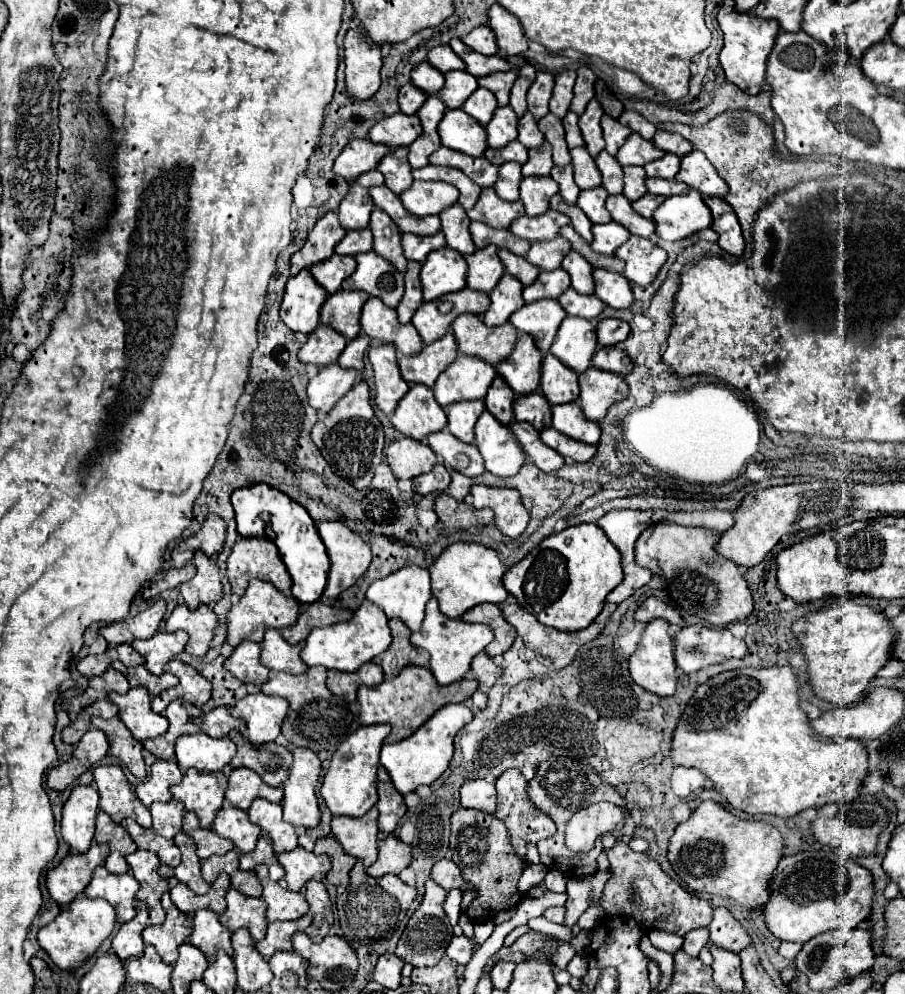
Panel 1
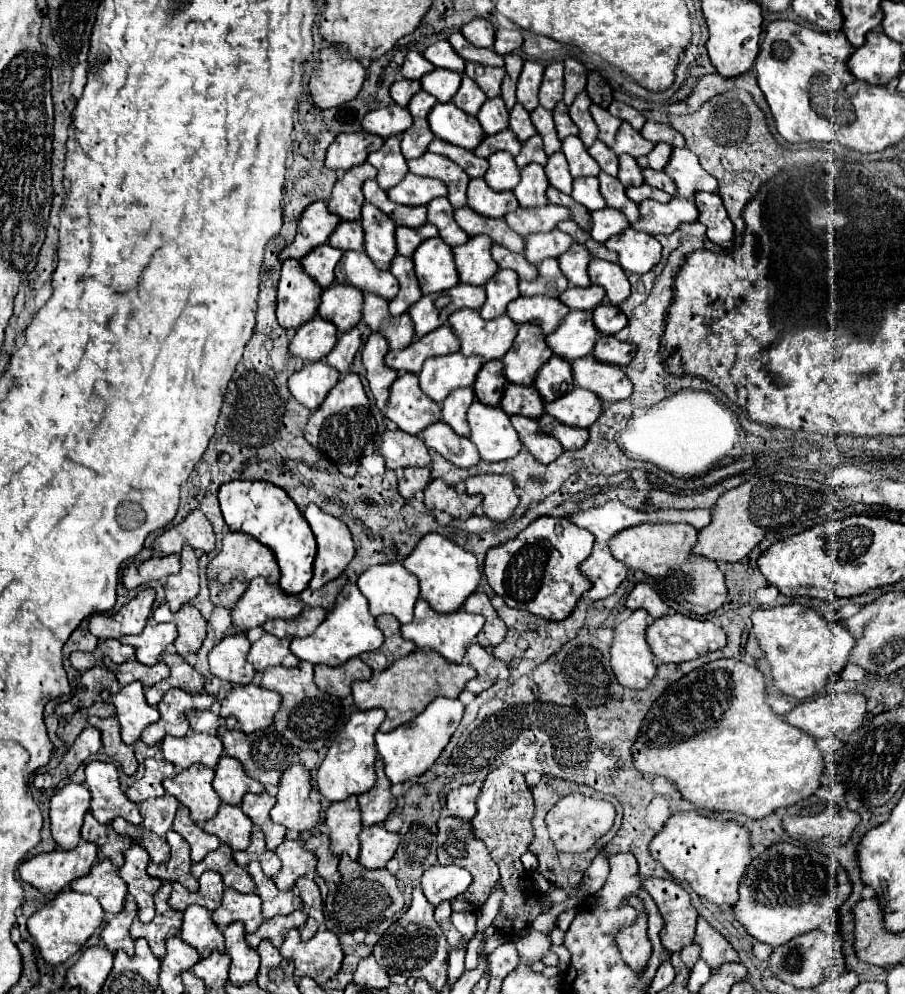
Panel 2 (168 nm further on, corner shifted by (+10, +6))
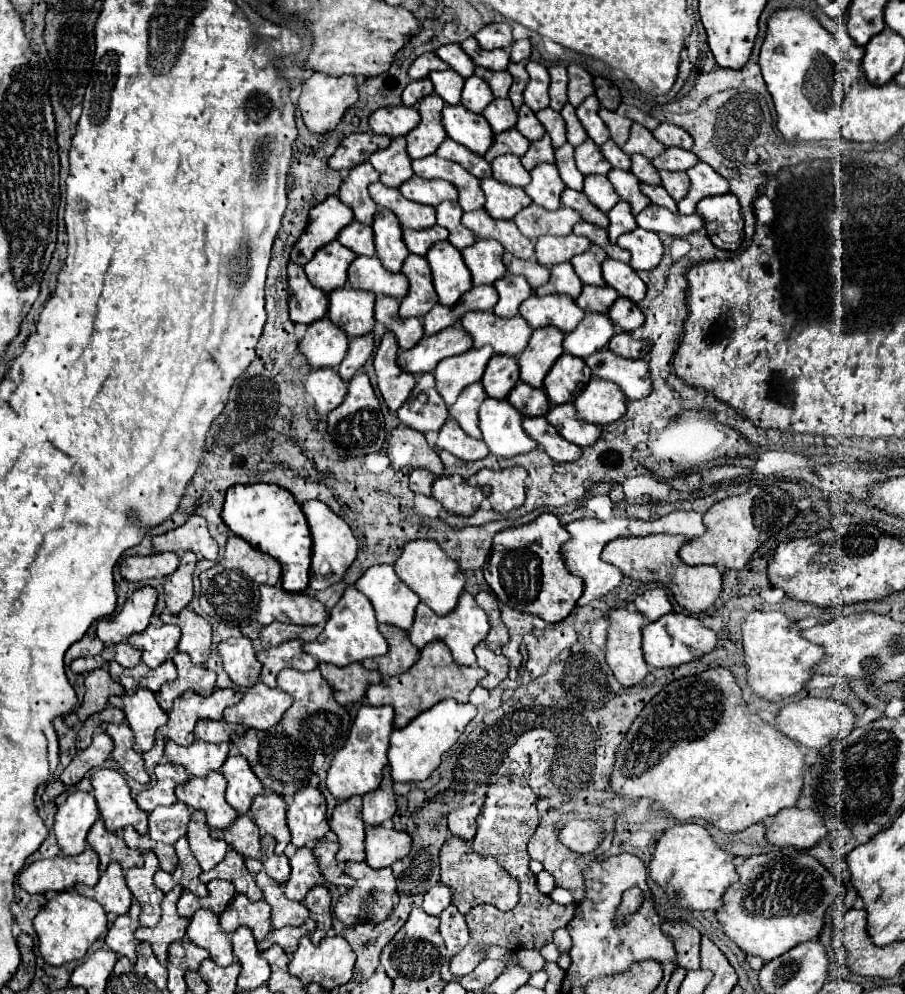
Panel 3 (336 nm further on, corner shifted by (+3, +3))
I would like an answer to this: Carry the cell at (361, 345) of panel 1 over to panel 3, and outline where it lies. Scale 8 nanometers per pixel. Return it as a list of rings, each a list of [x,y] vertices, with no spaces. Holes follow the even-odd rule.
[[[370,334],[358,336],[358,338],[350,338],[350,346],[348,346],[348,354],[342,360],[342,364],[338,366],[338,374],[340,378],[344,378],[346,382],[366,364],[366,360],[372,356],[374,352],[374,340]]]

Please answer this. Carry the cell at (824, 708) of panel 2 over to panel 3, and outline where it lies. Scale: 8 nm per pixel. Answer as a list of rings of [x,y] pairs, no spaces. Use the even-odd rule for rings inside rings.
[[[804,698],[784,706],[778,712],[776,728],[806,748],[824,748],[836,738],[846,738],[854,730],[854,718],[854,712],[846,704],[840,704],[832,698]]]

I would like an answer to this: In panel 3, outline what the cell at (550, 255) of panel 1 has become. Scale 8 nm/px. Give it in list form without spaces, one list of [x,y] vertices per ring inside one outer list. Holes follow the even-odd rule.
[[[568,234],[568,236],[540,236],[536,242],[536,258],[538,262],[550,262],[542,266],[554,266],[560,262],[568,262],[572,256],[582,254],[590,248],[590,240],[584,236]]]

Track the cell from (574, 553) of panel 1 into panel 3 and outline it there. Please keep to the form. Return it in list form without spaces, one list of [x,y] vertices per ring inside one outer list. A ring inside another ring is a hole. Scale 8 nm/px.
[[[540,514],[534,522],[508,528],[494,536],[494,546],[484,564],[484,578],[492,592],[514,610],[532,612],[544,622],[556,624],[564,620],[584,592],[584,580],[570,574],[562,546],[570,536],[556,514]]]

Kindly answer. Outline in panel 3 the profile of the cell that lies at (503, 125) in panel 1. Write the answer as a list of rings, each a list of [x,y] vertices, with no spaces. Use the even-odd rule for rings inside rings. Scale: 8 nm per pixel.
[[[496,98],[490,102],[490,106],[486,106],[486,110],[482,112],[484,118],[490,122],[494,134],[500,134],[504,130],[510,130],[516,126],[518,114],[512,108],[512,102],[508,98]]]

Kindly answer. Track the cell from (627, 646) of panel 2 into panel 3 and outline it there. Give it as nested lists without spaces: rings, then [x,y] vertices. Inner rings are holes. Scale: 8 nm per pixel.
[[[624,608],[610,614],[610,630],[606,642],[606,662],[616,680],[630,688],[646,680],[650,668],[642,652],[642,628],[646,618],[640,612],[628,612]]]

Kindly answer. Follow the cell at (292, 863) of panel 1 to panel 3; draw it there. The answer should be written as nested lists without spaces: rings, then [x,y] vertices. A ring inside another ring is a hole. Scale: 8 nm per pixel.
[[[298,848],[296,854],[290,858],[290,866],[292,866],[292,874],[290,880],[284,884],[284,892],[290,900],[304,900],[306,892],[318,884],[320,868],[318,868],[318,858],[306,848]]]

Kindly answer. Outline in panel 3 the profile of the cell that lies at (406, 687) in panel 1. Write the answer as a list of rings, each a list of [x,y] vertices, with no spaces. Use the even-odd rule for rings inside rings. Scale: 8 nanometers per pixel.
[[[430,642],[428,646],[422,648],[422,654],[420,654],[420,660],[410,668],[406,670],[404,674],[400,676],[392,676],[392,678],[384,678],[380,684],[374,684],[366,690],[366,700],[370,706],[386,706],[390,704],[394,708],[394,728],[404,728],[408,722],[412,722],[418,714],[422,714],[424,710],[428,710],[430,706],[438,704],[440,700],[446,700],[446,698],[454,698],[458,702],[468,702],[468,696],[470,692],[478,686],[478,682],[486,676],[486,670],[484,668],[478,668],[478,666],[458,666],[452,656],[450,656],[450,648],[444,644],[444,642]]]

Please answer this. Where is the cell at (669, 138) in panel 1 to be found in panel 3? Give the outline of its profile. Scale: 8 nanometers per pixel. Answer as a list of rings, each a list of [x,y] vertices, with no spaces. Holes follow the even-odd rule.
[[[660,124],[656,130],[652,130],[652,134],[664,146],[678,146],[684,150],[692,150],[692,144],[694,144],[692,136],[674,124]]]

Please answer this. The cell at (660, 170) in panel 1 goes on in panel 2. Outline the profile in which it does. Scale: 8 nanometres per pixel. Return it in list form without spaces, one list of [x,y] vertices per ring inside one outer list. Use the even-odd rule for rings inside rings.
[[[659,143],[659,145],[655,145],[655,149],[649,155],[639,157],[637,163],[643,169],[665,169],[665,165],[669,163],[671,151],[673,151],[673,147],[669,147],[667,143]]]

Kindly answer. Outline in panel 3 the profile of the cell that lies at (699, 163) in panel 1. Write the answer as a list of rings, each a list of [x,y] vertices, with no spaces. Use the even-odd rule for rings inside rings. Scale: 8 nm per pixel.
[[[698,162],[696,166],[688,168],[686,174],[690,178],[690,188],[688,194],[678,202],[680,214],[696,212],[696,204],[706,196],[718,196],[728,192],[728,182],[704,162]]]

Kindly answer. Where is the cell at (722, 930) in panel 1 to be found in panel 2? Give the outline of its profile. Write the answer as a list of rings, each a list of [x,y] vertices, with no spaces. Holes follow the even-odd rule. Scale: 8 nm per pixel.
[[[697,919],[697,933],[695,943],[701,947],[701,959],[711,967],[711,971],[717,971],[723,963],[737,963],[739,955],[737,951],[727,943],[725,937],[721,937],[705,919]]]

